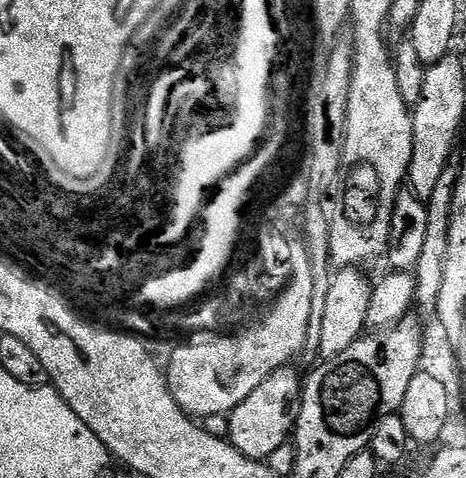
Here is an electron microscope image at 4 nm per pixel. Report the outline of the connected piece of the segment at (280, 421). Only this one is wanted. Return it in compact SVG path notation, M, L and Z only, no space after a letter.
M284 367L273 371L253 395L249 395L236 409L232 409L231 419L231 445L254 461L266 462L268 457L282 445L288 444L295 424L299 418L299 408L303 402L304 378L299 377L295 367Z

